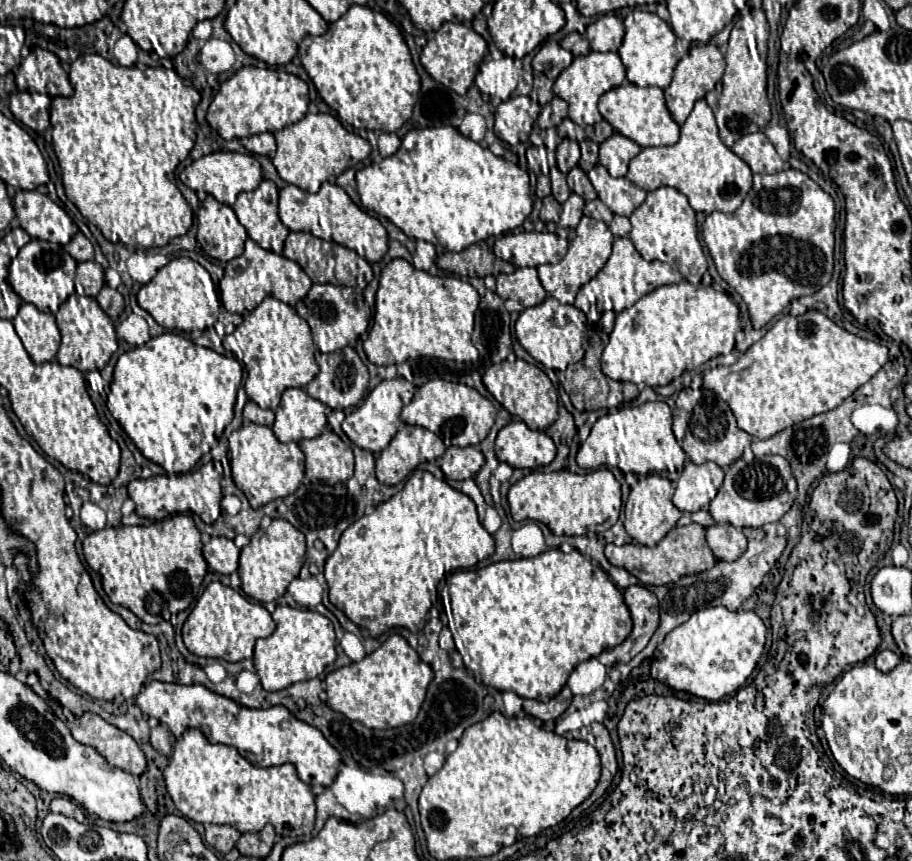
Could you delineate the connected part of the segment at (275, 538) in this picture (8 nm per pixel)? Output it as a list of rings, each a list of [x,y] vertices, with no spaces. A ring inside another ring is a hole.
[[[276,518],[268,528],[260,528],[252,538],[246,548],[240,550],[240,580],[242,580],[242,590],[250,598],[258,602],[272,602],[278,600],[288,584],[300,574],[300,568],[304,564],[306,556],[306,540],[300,530],[296,530],[290,522]]]

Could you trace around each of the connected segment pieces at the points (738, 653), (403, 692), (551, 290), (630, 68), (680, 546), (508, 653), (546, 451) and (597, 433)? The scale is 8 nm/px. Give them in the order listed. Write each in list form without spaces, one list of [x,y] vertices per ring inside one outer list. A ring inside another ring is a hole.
[[[710,606],[710,608],[698,610],[696,614],[692,614],[688,622],[680,624],[664,638],[664,642],[654,650],[654,656],[650,662],[650,674],[654,680],[674,690],[688,692],[692,696],[712,700],[712,702],[722,700],[744,686],[744,682],[748,680],[748,676],[752,674],[752,670],[756,668],[756,662],[760,660],[764,652],[764,642],[766,642],[766,626],[756,616],[756,612],[752,610],[730,612],[724,606]]]
[[[392,634],[364,660],[352,662],[326,676],[328,706],[368,728],[400,728],[416,720],[432,678],[432,668],[420,660],[402,636]]]
[[[584,216],[580,220],[578,228],[576,228],[576,238],[570,244],[568,254],[558,264],[552,264],[552,266],[544,264],[544,266],[538,268],[538,276],[540,276],[540,282],[542,282],[544,290],[562,304],[574,304],[574,298],[576,298],[578,290],[584,284],[588,284],[606,264],[606,260],[610,256],[610,250],[612,250],[612,242],[614,242],[614,236],[604,222],[594,220],[590,216]]]
[[[634,10],[632,14],[628,14],[624,24],[626,24],[626,36],[618,50],[618,56],[626,66],[626,78],[636,86],[668,88],[672,82],[674,68],[680,60],[676,52],[676,36],[672,28],[656,14],[644,10]]]
[[[688,524],[688,526],[682,526],[682,528],[670,530],[652,548],[642,546],[642,544],[624,544],[624,546],[608,544],[606,546],[606,558],[610,560],[610,564],[628,570],[642,584],[652,584],[652,586],[670,584],[670,582],[676,582],[682,576],[700,574],[704,570],[710,570],[716,564],[716,558],[714,558],[712,550],[708,548],[704,534],[706,534],[704,526],[700,526],[700,524]]]
[[[550,548],[534,558],[494,562],[480,570],[452,572],[446,584],[452,598],[454,626],[460,636],[458,652],[466,668],[486,686],[500,692],[510,690],[538,702],[550,702],[564,688],[570,672],[580,662],[622,644],[632,630],[632,618],[622,592],[600,566],[592,566],[578,550],[566,554],[560,548]]]
[[[512,420],[498,432],[496,458],[512,468],[538,470],[556,456],[556,446],[546,432],[530,430],[524,422]]]
[[[646,402],[636,408],[620,408],[596,420],[590,436],[584,440],[576,454],[580,468],[596,470],[600,466],[620,468],[624,474],[650,474],[650,472],[670,472],[672,480],[682,472],[684,450],[672,432],[672,412],[666,402]]]

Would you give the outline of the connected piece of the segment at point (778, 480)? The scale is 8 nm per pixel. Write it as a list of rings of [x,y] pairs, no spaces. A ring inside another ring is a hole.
[[[782,456],[754,458],[750,464],[740,458],[724,468],[726,478],[716,498],[710,502],[710,514],[718,524],[732,524],[736,528],[760,528],[768,522],[778,522],[796,498],[796,480],[790,464]]]

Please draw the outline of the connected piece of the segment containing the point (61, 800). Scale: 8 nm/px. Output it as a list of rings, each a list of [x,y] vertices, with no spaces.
[[[66,796],[54,798],[52,804],[50,804],[50,810],[58,812],[58,814],[64,814],[64,816],[70,816],[70,818],[76,818],[78,822],[86,822],[86,816],[82,814],[82,808],[74,800],[70,800]]]

